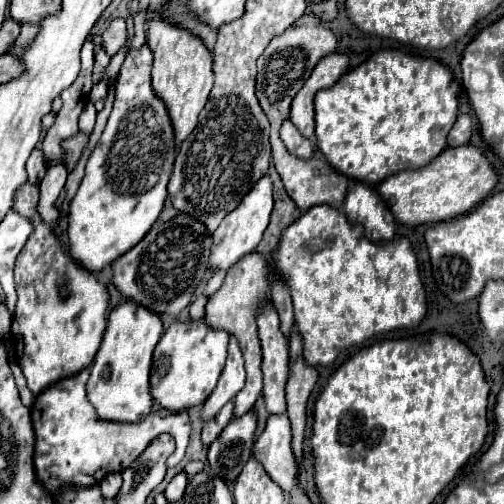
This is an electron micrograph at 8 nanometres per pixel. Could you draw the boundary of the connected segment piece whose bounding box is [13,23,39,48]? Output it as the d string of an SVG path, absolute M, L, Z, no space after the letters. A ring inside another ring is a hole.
M25 23L21 25L21 33L19 37L16 39L15 44L13 44L13 48L15 46L24 46L26 44L29 44L33 38L35 37L35 34L39 31L39 25L38 24L29 24Z

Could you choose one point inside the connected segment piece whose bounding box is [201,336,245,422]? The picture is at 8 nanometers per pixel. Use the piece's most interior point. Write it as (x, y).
(233, 377)

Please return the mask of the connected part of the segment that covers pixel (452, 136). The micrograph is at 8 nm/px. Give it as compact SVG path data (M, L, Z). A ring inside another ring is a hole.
M461 114L447 136L447 146L467 144L469 138L471 138L471 118L467 114Z

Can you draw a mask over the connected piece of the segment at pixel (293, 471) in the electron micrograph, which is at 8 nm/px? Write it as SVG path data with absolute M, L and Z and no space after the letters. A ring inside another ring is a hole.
M269 414L263 434L253 444L253 456L285 494L297 482L297 464L291 452L291 424L287 414Z

